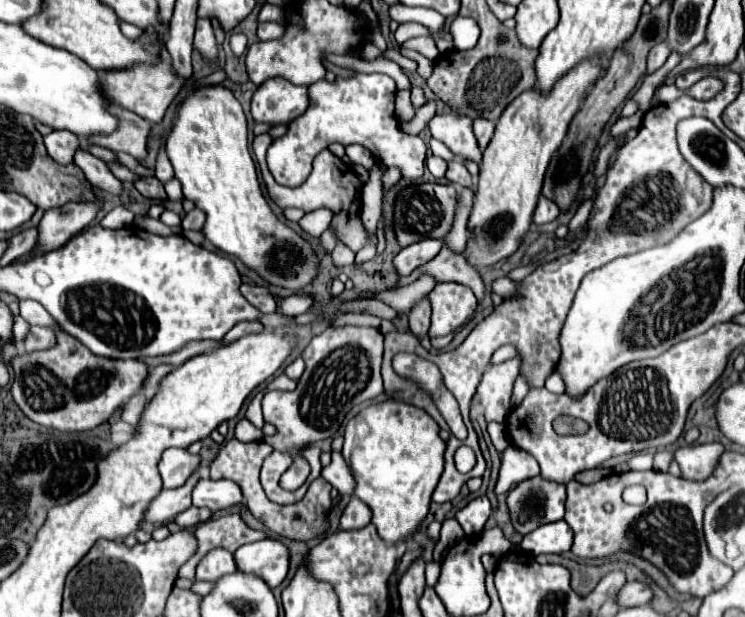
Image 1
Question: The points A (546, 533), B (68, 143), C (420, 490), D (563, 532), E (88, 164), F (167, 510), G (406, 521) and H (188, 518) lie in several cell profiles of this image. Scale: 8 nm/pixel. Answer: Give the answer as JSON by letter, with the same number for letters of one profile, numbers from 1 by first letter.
{"A":1,"B":2,"C":3,"D":1,"E":4,"F":5,"G":3,"H":6}

